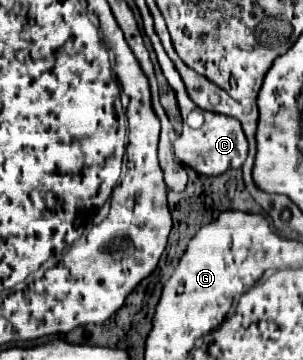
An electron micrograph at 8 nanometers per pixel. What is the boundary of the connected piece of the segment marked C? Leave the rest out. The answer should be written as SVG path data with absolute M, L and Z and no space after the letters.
M203 112L203 116L205 122L199 130L183 128L181 136L175 142L175 156L181 160L181 164L193 168L203 176L219 176L229 168L241 168L249 150L241 124L231 116L221 116L213 112Z

